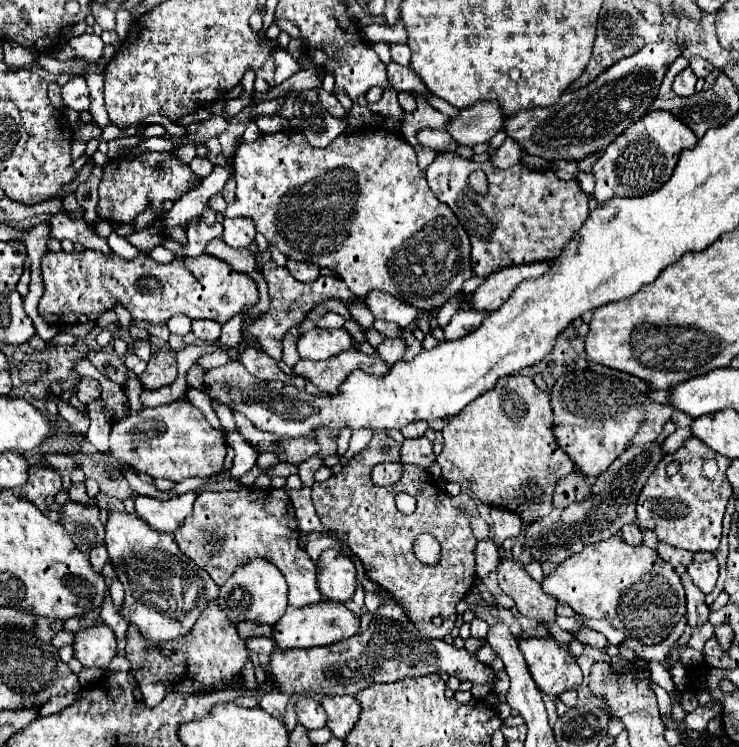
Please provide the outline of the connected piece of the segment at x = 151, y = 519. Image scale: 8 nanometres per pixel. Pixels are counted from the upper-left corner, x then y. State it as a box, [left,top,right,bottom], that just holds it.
[135,492,197,534]

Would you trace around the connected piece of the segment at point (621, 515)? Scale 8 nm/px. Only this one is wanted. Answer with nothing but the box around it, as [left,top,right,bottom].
[531,440,665,564]

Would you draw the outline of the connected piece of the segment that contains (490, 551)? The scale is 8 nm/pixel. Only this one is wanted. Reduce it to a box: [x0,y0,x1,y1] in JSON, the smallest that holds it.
[475,540,499,578]

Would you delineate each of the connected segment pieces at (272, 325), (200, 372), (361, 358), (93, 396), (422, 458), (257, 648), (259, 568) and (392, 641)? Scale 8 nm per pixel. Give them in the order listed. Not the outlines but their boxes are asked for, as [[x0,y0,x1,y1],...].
[[243,260,358,362],[187,362,207,388],[293,352,389,396],[77,377,102,405],[401,436,435,468],[245,638,275,654],[217,558,287,624],[269,602,497,696]]

